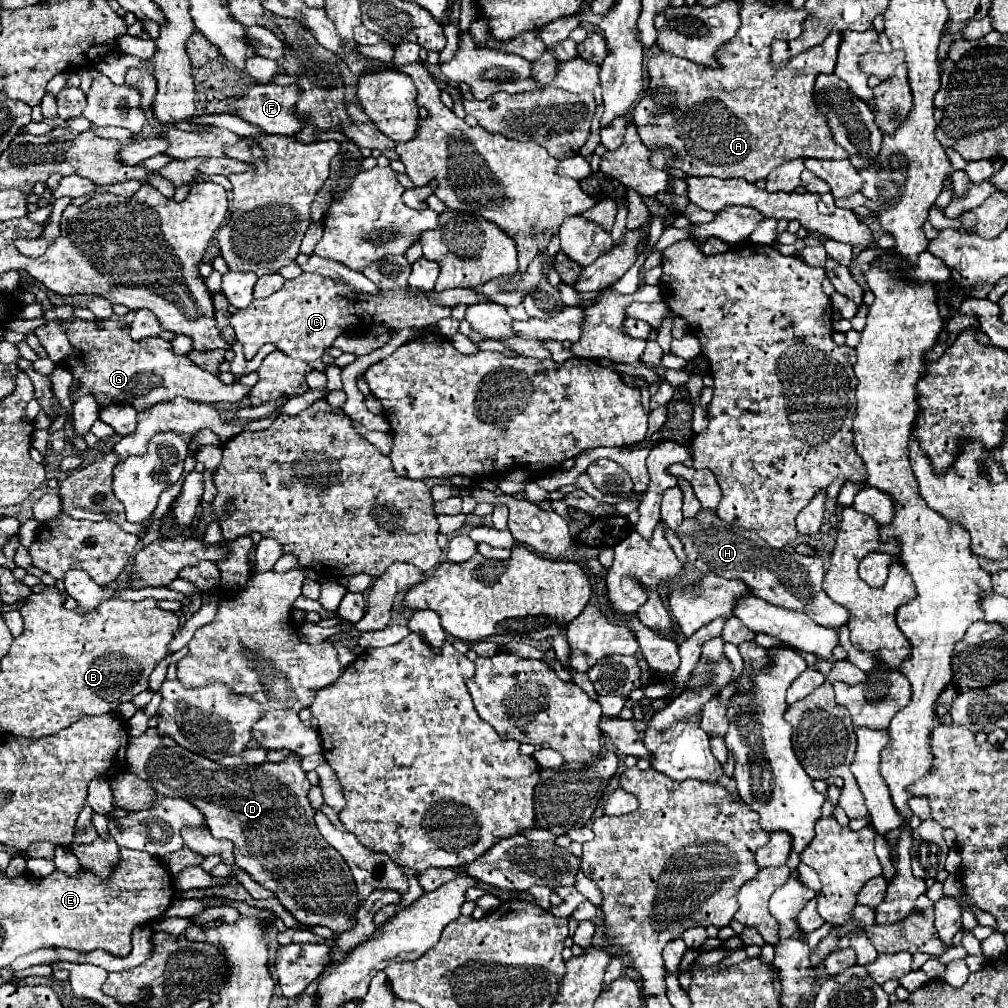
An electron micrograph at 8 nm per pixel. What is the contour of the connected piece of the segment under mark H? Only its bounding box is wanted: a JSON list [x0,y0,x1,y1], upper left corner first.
[676,509,848,631]

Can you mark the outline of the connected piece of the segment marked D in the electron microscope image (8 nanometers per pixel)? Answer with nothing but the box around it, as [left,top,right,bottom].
[126,729,360,935]

